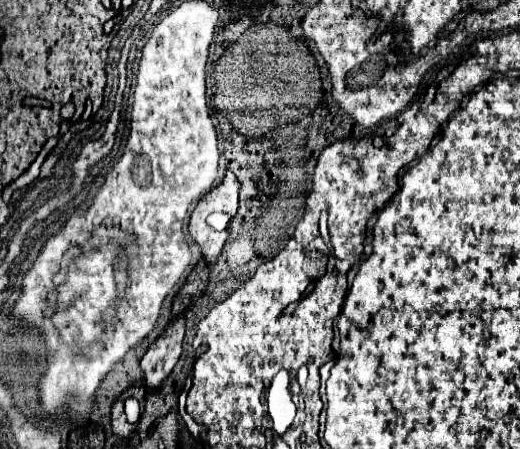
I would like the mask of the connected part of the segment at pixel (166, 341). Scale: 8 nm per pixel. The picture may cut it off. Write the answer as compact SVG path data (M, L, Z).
M179 316L177 320L171 320L165 332L149 346L149 350L141 358L141 370L147 390L161 386L161 382L171 374L173 366L181 356L183 336L185 336L185 318Z

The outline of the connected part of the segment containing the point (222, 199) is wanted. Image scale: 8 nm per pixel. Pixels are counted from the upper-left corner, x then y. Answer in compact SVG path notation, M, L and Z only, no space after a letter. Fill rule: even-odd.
M227 172L225 174L225 180L217 188L213 188L211 192L207 192L199 200L197 208L191 214L191 220L189 220L189 236L201 248L203 258L205 258L205 262L209 266L213 266L217 262L219 254L223 252L223 246L225 246L225 242L229 238L229 232L227 232L229 222L235 216L235 212L237 213L237 202L239 202L239 182L237 182L237 178L231 172Z

